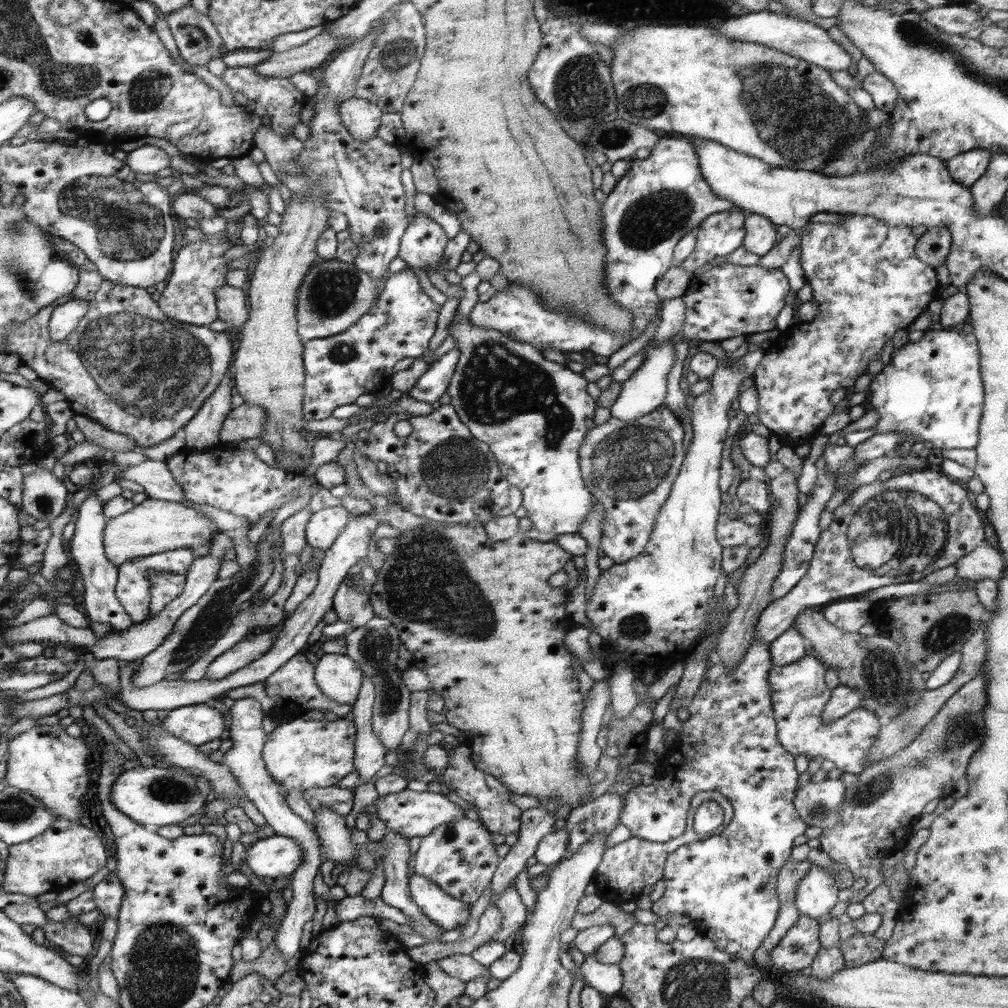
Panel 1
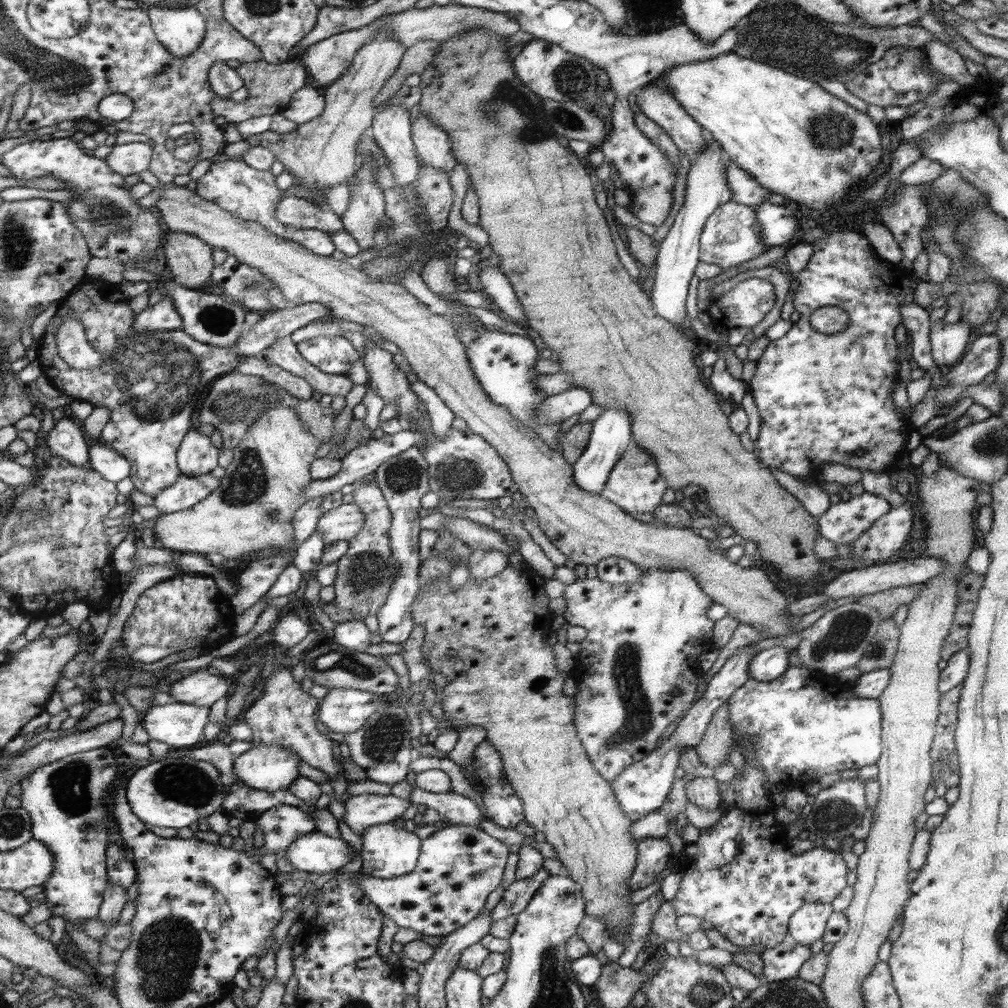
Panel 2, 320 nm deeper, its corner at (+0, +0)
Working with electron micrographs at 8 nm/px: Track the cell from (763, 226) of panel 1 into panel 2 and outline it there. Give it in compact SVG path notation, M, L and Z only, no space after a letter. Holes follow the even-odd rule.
M764 202L757 207L756 220L763 230L763 239L768 246L786 244L798 234L798 220L786 206Z

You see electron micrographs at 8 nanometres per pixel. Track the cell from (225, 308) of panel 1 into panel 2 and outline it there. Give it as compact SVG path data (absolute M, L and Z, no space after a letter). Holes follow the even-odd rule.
M166 232L161 244L174 282L197 291L212 290L213 246L184 232Z

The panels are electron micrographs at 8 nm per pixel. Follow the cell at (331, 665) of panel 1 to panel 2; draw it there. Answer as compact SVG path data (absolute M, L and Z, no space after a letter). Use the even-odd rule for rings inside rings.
M332 689L320 701L318 718L338 734L352 734L362 729L370 718L395 699L352 689Z

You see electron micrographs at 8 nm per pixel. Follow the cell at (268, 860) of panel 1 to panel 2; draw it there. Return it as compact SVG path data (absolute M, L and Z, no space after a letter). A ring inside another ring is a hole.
M314 830L310 834L302 834L285 850L280 856L285 856L290 860L293 867L304 872L314 874L328 874L337 871L342 866L353 860L353 850L351 846L342 838L334 838L321 831Z

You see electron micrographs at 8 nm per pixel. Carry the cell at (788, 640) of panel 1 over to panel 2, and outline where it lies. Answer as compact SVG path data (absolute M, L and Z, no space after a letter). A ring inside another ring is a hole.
M784 646L762 650L750 662L750 670L748 670L749 678L753 678L754 681L765 682L782 676L790 668L790 651L784 648Z

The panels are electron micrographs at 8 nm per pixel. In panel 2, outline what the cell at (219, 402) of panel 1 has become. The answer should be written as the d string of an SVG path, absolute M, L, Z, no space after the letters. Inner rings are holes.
M197 426L185 436L180 448L177 450L177 465L184 476L201 476L208 474L218 466L218 448L210 442L210 437L200 434Z

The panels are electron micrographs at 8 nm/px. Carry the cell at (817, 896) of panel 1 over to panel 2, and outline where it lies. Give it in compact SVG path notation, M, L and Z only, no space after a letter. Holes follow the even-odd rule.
M830 903L806 904L789 920L788 934L796 941L796 944L810 946L816 940L823 938L827 920L833 913Z

